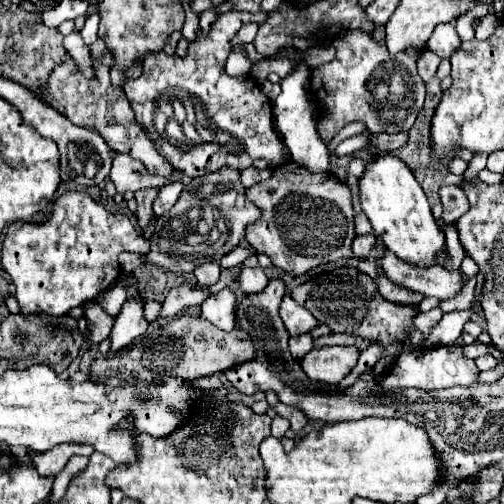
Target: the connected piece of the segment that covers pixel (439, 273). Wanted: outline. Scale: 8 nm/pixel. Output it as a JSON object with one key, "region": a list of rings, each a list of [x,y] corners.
{"region":[[[382,256],[376,260],[376,266],[390,278],[394,284],[404,286],[412,292],[420,292],[422,296],[436,296],[436,298],[452,298],[464,286],[460,272],[448,272],[442,266],[434,268],[414,268],[398,260],[398,256]]]}

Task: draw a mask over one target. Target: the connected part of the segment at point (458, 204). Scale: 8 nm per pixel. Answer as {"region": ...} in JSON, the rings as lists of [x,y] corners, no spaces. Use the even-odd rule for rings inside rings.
{"region":[[[442,186],[440,200],[444,206],[442,222],[446,222],[446,224],[454,224],[470,206],[470,204],[466,204],[466,196],[460,186]]]}

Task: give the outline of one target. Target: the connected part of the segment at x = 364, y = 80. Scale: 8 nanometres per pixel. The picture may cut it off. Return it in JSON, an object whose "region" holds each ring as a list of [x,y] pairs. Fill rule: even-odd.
{"region":[[[344,32],[334,46],[336,58],[312,70],[312,82],[322,82],[326,92],[322,98],[326,116],[318,122],[320,136],[330,142],[350,122],[366,124],[372,134],[410,130],[424,104],[424,82],[416,72],[414,56],[408,52],[390,56],[384,44],[376,44],[364,32]]]}

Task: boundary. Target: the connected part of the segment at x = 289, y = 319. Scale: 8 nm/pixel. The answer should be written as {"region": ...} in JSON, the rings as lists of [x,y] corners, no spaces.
{"region":[[[286,294],[282,300],[280,318],[282,318],[286,330],[290,332],[290,336],[312,332],[318,326],[318,320],[304,306],[300,306],[290,294]]]}

